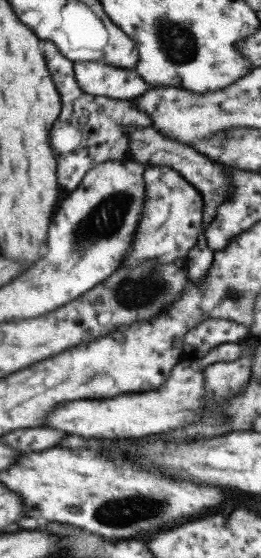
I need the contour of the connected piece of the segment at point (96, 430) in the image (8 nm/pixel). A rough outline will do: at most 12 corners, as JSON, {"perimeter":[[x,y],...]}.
{"perimeter":[[182,358],[153,392],[57,404],[43,426],[85,438],[196,422],[204,367]]}

